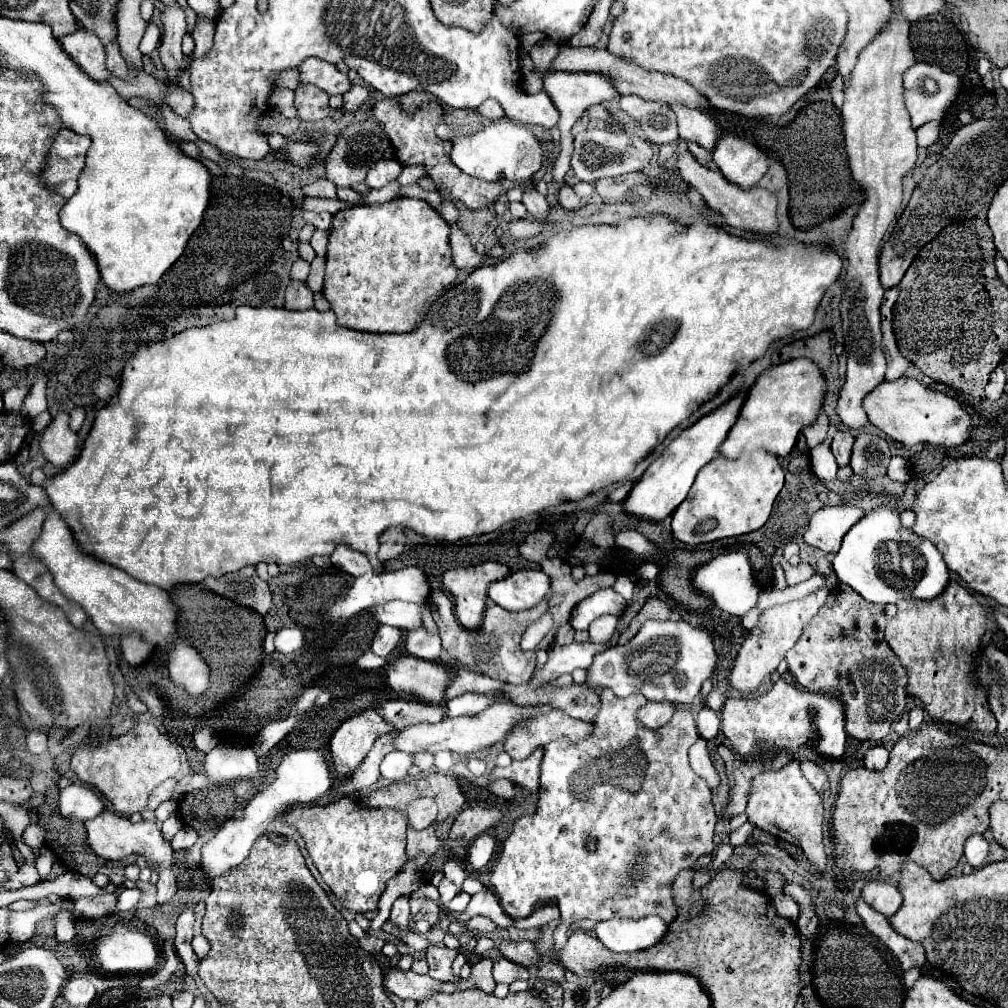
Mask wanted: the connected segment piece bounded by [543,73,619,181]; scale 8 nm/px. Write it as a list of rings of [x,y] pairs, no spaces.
[[[547,73],[543,77],[543,91],[549,93],[553,105],[557,105],[557,111],[561,115],[559,121],[559,129],[561,129],[561,153],[555,161],[555,169],[553,169],[553,179],[555,181],[563,181],[565,173],[571,169],[571,153],[573,153],[573,137],[571,137],[571,127],[573,123],[581,117],[581,113],[595,103],[601,103],[605,99],[611,99],[615,95],[619,95],[613,89],[613,83],[597,73]]]

